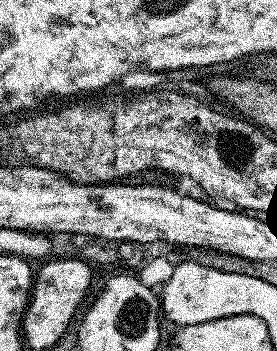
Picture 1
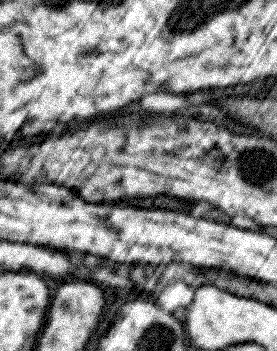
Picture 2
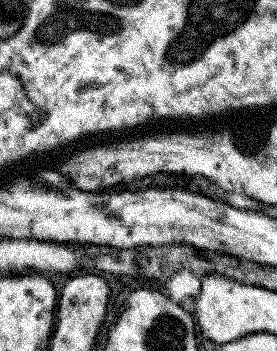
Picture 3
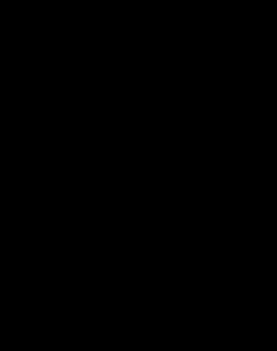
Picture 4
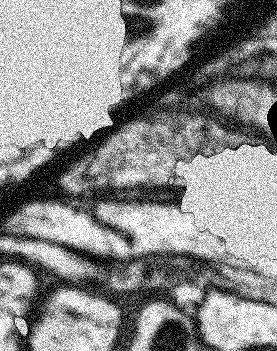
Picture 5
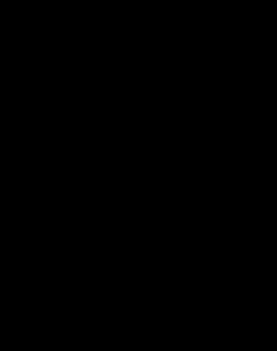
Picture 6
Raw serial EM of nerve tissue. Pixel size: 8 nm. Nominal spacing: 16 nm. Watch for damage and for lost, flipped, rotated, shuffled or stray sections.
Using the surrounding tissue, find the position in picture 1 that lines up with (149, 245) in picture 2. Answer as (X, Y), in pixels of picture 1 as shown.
(139, 223)

